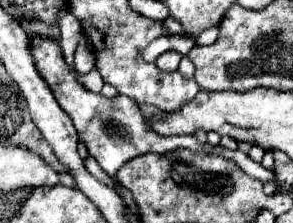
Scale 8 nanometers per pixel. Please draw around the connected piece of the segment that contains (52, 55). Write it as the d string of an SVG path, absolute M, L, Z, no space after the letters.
M29 35L29 51L35 59L37 71L39 75L47 81L47 85L51 87L59 107L71 117L75 129L77 129L77 137L79 141L87 147L89 155L93 155L99 165L111 175L115 177L117 169L127 163L129 159L143 155L143 153L169 153L175 149L189 149L195 153L209 153L215 157L223 157L223 159L231 159L237 163L237 167L241 171L245 171L249 177L261 181L261 183L269 183L275 179L275 173L265 169L263 165L255 163L253 159L249 159L243 151L231 151L225 149L221 145L213 147L209 143L199 143L195 135L181 135L181 137L161 137L157 133L153 133L153 129L149 129L147 117L141 113L139 105L133 103L129 97L121 97L117 95L115 99L109 99L101 93L91 93L87 91L79 79L77 79L77 71L65 61L63 49L61 49L61 41L57 41L55 37L37 37L37 35Z

